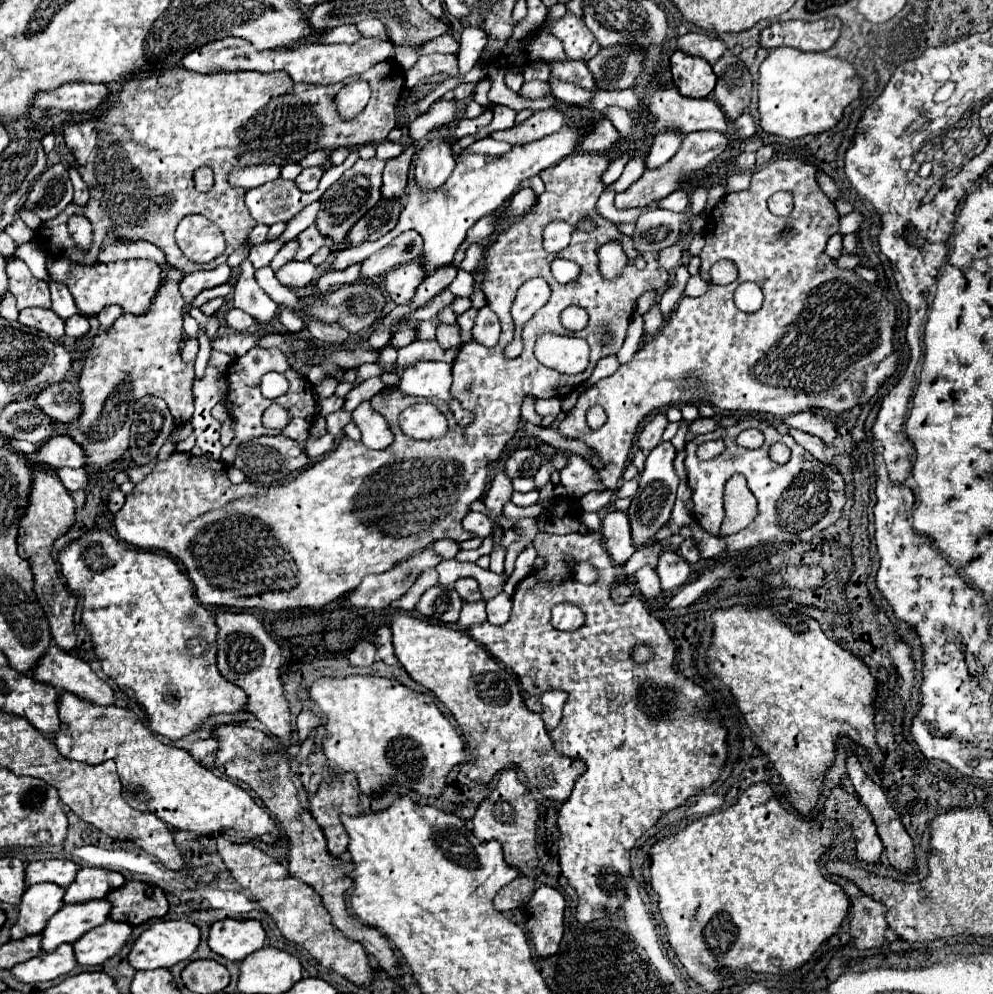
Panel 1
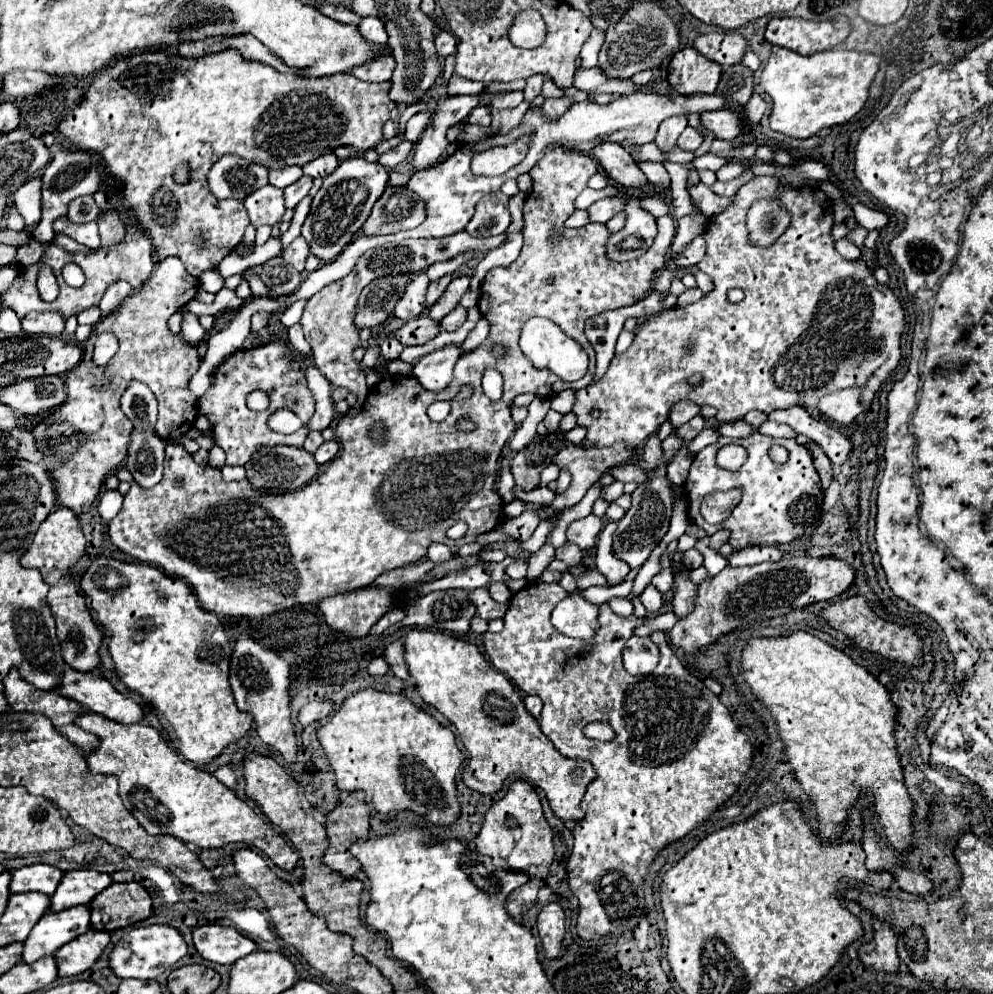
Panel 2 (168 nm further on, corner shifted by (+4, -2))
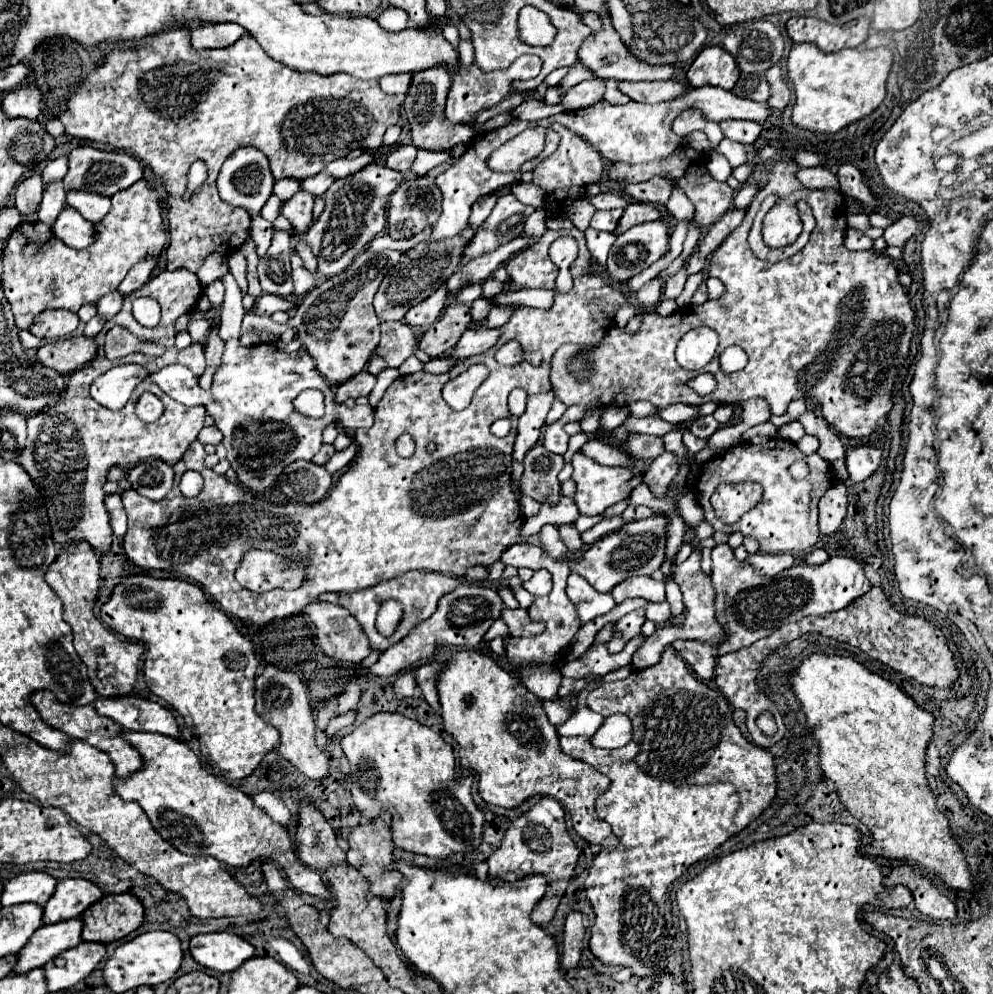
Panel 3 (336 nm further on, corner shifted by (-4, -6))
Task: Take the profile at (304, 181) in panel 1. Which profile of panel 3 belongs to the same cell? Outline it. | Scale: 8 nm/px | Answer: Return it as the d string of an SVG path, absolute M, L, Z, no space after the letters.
M298 191L290 201L286 201L282 215L292 223L294 233L306 233L308 227L312 225L312 205L314 205L314 197L306 191Z

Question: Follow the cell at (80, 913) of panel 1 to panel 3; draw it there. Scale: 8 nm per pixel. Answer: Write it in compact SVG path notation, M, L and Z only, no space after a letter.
M68 919L54 925L42 925L34 931L32 939L18 951L18 963L12 973L28 973L30 969L42 967L62 951L76 947L82 941L82 921Z

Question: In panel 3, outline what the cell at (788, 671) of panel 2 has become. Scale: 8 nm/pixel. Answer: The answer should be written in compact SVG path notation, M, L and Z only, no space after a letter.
M812 655L790 677L790 685L802 703L808 725L814 727L814 739L820 743L820 767L824 775L836 783L836 793L846 809L868 825L872 833L874 841L872 847L866 845L866 851L888 859L916 861L924 869L936 873L948 887L974 891L962 847L958 847L946 815L938 811L936 795L930 791L926 777L926 747L934 735L934 715L918 707L896 683L868 671L850 657Z

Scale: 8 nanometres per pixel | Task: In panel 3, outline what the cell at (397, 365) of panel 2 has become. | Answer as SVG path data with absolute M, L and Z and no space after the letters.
M446 355L446 357L442 357L442 359L430 359L424 369L426 369L428 373L446 373L446 371L450 371L456 363L458 363L458 361L454 361L452 355Z

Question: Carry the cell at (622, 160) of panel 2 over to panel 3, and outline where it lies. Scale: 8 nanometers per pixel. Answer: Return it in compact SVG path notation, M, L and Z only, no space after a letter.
M652 177L650 181L644 181L644 183L638 183L638 185L626 185L624 191L640 203L666 205L670 195L672 195L672 185L662 177Z

